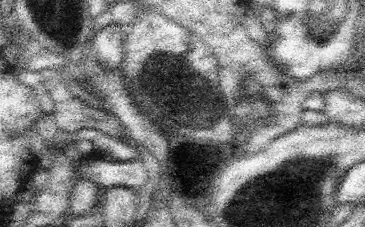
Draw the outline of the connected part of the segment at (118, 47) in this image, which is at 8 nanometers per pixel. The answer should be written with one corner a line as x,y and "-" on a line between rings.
114,23
98,30
94,35
94,48
100,66
105,70
115,70
122,66
124,60
124,42
126,30

